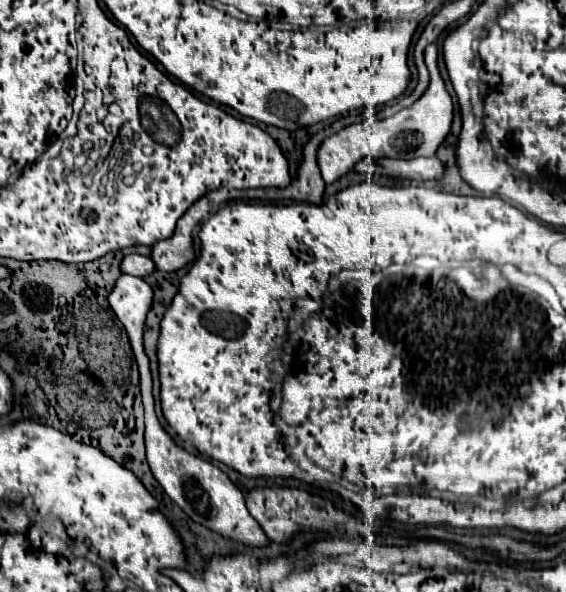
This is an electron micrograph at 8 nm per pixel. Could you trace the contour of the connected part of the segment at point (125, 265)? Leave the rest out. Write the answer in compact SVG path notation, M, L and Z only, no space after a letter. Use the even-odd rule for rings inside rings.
M126 255L124 261L122 261L122 273L128 273L128 275L146 277L154 271L156 271L154 261L146 255Z

